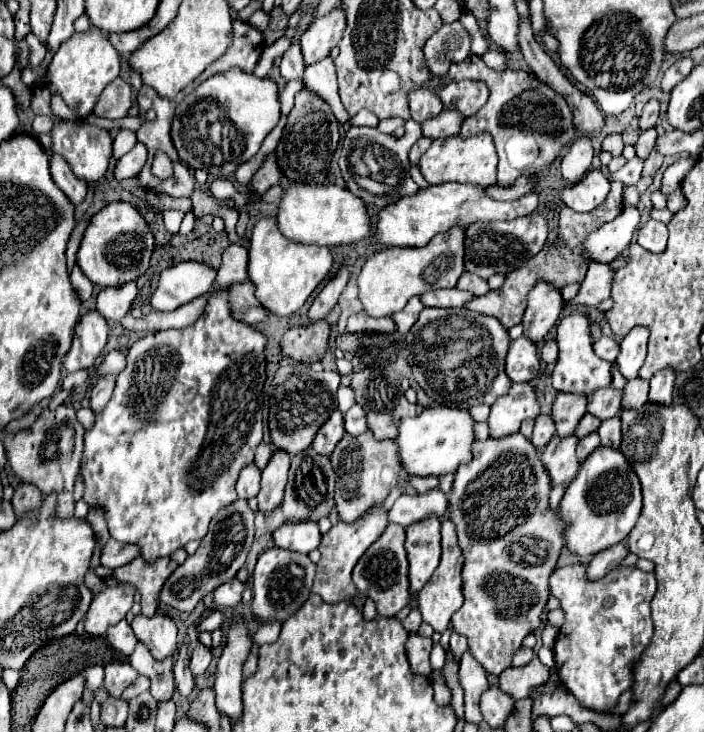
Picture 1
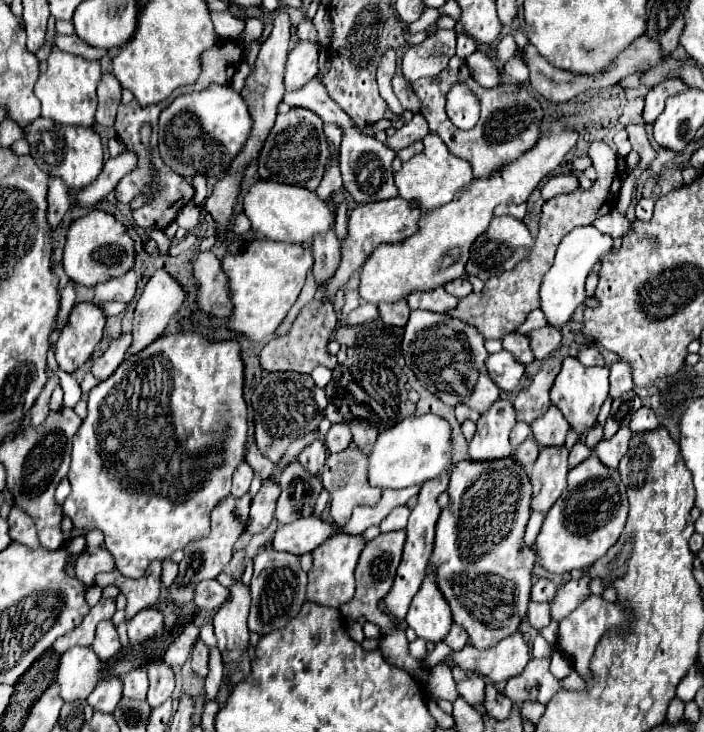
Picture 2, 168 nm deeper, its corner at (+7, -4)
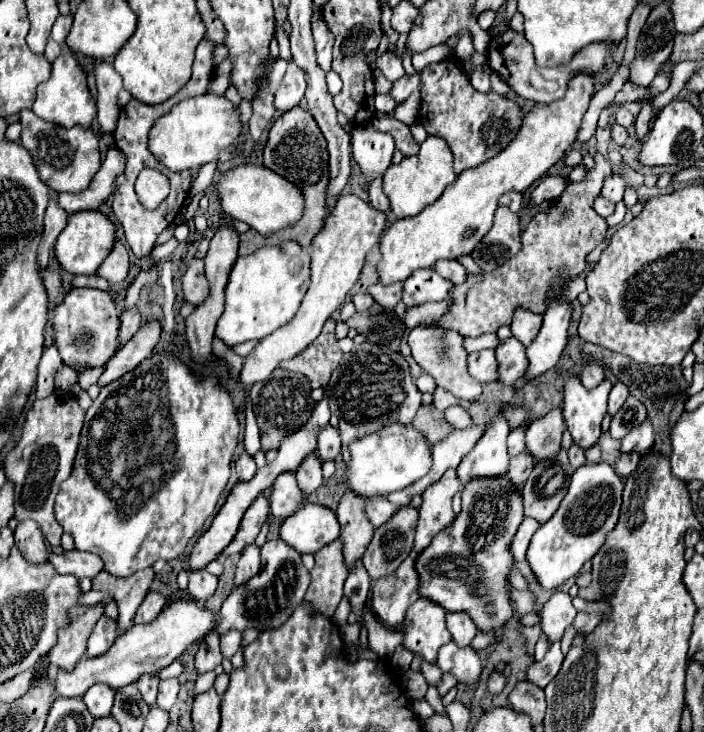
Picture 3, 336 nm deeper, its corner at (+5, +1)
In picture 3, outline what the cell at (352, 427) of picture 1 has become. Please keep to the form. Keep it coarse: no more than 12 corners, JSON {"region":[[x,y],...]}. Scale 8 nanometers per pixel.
{"region":[[326,425],[318,435],[316,453],[322,461],[340,455],[338,427]]}

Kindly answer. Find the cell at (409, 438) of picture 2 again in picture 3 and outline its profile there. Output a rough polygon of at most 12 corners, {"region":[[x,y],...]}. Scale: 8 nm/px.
{"region":[[392,423],[352,443],[344,483],[400,491],[432,465],[416,427]]}

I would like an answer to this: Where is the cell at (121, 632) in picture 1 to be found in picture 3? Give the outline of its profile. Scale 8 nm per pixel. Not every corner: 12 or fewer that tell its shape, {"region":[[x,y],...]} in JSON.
{"region":[[102,615],[88,639],[88,657],[114,645],[116,621]]}

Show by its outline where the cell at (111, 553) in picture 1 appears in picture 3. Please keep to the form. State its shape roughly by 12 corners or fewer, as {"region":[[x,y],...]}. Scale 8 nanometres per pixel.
{"region":[[78,549],[50,555],[58,573],[78,579],[102,571],[102,561],[94,553]]}

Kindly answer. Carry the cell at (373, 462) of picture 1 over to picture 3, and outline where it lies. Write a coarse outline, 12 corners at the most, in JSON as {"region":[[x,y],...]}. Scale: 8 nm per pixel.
{"region":[[346,491],[336,509],[348,565],[374,535],[366,497]]}

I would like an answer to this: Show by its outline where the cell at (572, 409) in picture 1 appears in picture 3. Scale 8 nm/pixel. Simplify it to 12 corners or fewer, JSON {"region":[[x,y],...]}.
{"region":[[562,409],[532,419],[526,449],[536,461],[552,459],[564,433]]}

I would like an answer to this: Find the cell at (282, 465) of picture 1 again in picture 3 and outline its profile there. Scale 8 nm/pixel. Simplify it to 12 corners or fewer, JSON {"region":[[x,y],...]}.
{"region":[[268,497],[256,501],[244,513],[240,529],[222,557],[242,553],[254,543],[270,517]]}

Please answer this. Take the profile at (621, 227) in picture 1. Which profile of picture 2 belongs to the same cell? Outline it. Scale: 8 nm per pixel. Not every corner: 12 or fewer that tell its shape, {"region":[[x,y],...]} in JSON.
{"region":[[568,232],[540,286],[546,324],[562,330],[612,238]]}

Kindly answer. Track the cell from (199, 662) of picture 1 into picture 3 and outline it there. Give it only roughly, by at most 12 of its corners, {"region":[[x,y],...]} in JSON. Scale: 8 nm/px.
{"region":[[216,633],[202,639],[196,653],[198,673],[214,671],[222,663]]}

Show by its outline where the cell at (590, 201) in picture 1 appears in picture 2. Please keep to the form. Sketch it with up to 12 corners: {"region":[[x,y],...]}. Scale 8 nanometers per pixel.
{"region":[[572,174],[552,176],[542,186],[542,198],[578,190]]}

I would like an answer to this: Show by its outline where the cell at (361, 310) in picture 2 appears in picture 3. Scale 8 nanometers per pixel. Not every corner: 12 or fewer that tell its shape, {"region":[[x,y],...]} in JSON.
{"region":[[370,293],[352,297],[356,311],[366,311],[374,305]]}

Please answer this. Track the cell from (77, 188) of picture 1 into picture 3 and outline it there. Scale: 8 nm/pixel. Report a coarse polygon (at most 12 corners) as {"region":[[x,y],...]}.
{"region":[[50,199],[44,237],[38,247],[40,269],[46,269],[56,237],[66,227],[68,213]]}

